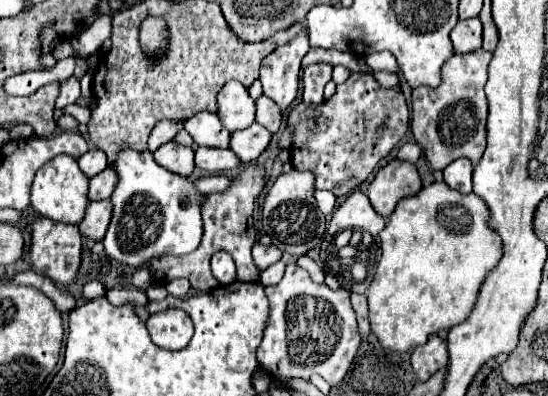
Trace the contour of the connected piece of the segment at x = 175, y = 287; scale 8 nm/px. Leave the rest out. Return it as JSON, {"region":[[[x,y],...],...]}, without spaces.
{"region":[[[175,279],[175,281],[169,281],[165,287],[167,287],[169,295],[181,297],[181,299],[183,299],[183,297],[189,293],[189,289],[191,289],[191,285],[189,285],[187,279]]]}

